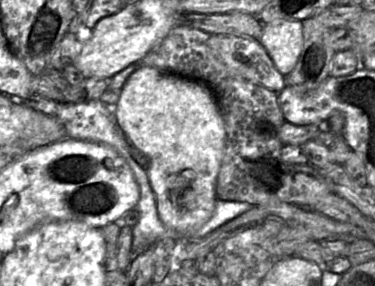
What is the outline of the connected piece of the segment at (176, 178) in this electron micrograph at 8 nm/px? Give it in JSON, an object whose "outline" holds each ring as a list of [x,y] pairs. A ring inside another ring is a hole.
{"outline":[[[140,65],[126,80],[113,108],[116,122],[129,143],[147,158],[147,175],[155,194],[159,218],[178,236],[193,238],[193,233],[214,212],[217,176],[225,151],[225,122],[214,92],[198,80]]]}

